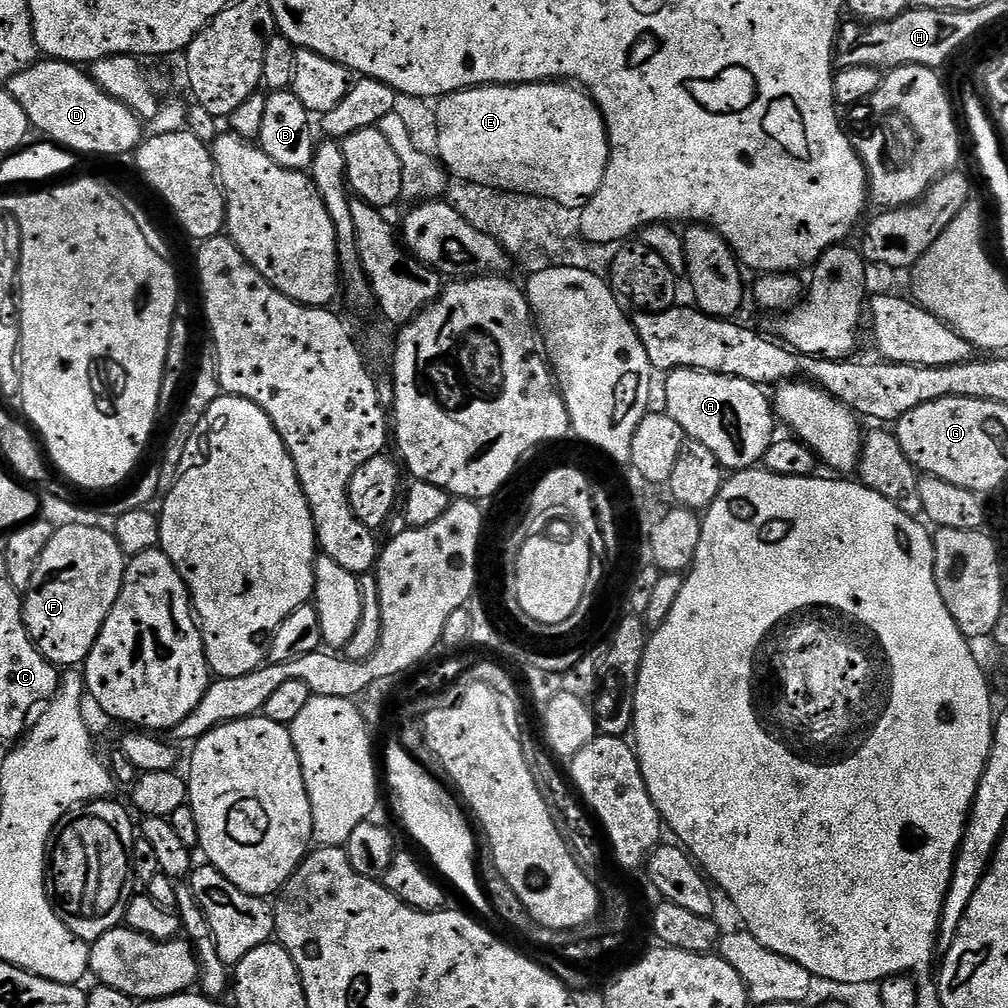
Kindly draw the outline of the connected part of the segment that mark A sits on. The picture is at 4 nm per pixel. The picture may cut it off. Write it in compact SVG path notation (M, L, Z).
M676 368L667 373L665 380L668 381L664 384L663 407L668 416L682 426L687 439L702 442L702 446L708 447L726 470L755 468L763 461L766 450L777 435L778 421L774 415L773 401L761 385L733 376L719 376L716 372L699 372L697 368Z

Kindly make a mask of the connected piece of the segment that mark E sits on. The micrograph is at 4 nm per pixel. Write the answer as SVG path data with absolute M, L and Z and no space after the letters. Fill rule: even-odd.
M545 82L542 84L489 84L487 88L467 88L455 92L440 100L437 110L438 118L438 150L436 156L446 169L449 177L478 183L480 186L490 186L503 192L526 194L550 198L562 206L580 208L592 199L602 186L602 178L608 169L608 128L604 125L598 106L592 101L591 95L585 89L572 82Z

